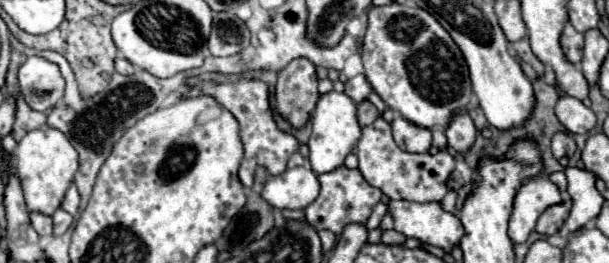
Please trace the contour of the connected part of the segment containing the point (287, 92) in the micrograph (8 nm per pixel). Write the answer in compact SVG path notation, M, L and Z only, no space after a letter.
M294 59L278 73L276 111L290 123L292 129L302 129L320 99L316 67L308 59Z

